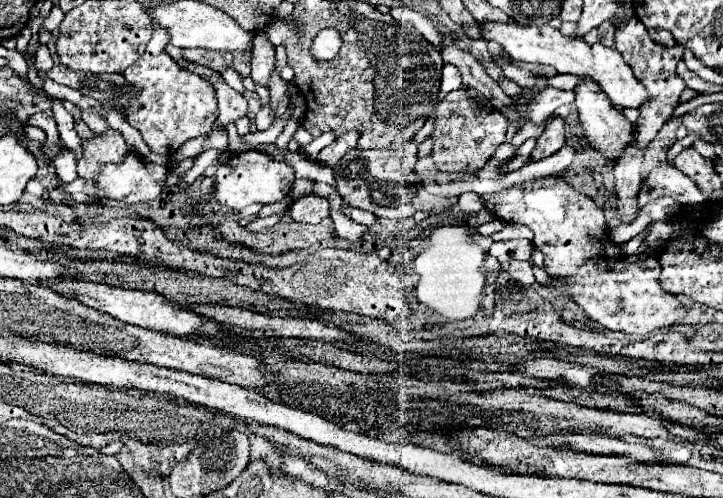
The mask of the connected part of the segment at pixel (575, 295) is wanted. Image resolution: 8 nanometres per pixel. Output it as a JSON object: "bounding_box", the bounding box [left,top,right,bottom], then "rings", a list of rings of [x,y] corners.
{"bounding_box":[415,141,685,335],"rings":[[[505,141],[503,145],[499,145],[499,149],[495,151],[493,159],[481,167],[479,171],[465,175],[465,173],[443,173],[437,171],[435,165],[431,163],[431,157],[421,157],[415,165],[415,171],[421,177],[421,183],[429,187],[429,191],[433,195],[445,195],[445,197],[457,197],[465,191],[473,191],[477,195],[483,197],[485,201],[485,209],[491,211],[493,215],[509,221],[509,223],[523,223],[527,227],[531,227],[531,231],[535,233],[535,245],[537,249],[545,255],[545,269],[551,277],[565,277],[573,283],[573,287],[569,285],[561,285],[563,295],[571,297],[575,303],[579,303],[587,317],[593,321],[599,321],[599,325],[603,329],[613,329],[613,331],[625,331],[625,333],[633,333],[633,335],[647,335],[655,329],[663,329],[669,327],[673,323],[681,323],[685,317],[685,309],[683,305],[675,299],[675,295],[663,291],[657,283],[659,277],[659,263],[655,257],[647,259],[647,263],[621,263],[619,259],[623,257],[619,247],[615,247],[611,243],[611,239],[607,238],[607,223],[603,217],[603,211],[593,203],[591,197],[579,193],[571,183],[565,181],[563,175],[549,175],[543,179],[535,179],[530,185],[521,185],[521,187],[509,187],[509,189],[499,189],[503,177],[507,175],[507,163],[515,157],[515,149],[509,141]]]}

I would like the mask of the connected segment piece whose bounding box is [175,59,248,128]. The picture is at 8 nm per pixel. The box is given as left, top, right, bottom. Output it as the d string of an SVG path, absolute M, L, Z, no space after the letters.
M175 59L175 61L181 68L197 73L204 78L205 75L208 75L208 81L211 81L216 90L219 112L216 122L219 127L225 128L229 121L237 121L239 117L247 115L246 99L225 83L219 73L205 69L203 65L193 65L193 63L183 61L183 59Z

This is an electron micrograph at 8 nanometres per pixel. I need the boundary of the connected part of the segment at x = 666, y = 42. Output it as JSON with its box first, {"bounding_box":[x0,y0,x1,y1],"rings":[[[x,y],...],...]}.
{"bounding_box":[648,28,676,47],"rings":[[[650,28],[648,31],[655,42],[667,47],[676,45],[676,41],[669,31],[659,28]]]}

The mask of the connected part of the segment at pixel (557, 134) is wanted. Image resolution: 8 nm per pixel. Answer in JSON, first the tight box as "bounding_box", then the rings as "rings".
{"bounding_box":[531,117,565,159],"rings":[[[549,117],[545,123],[545,131],[539,135],[531,155],[533,159],[543,159],[559,151],[563,145],[565,145],[565,119]]]}

